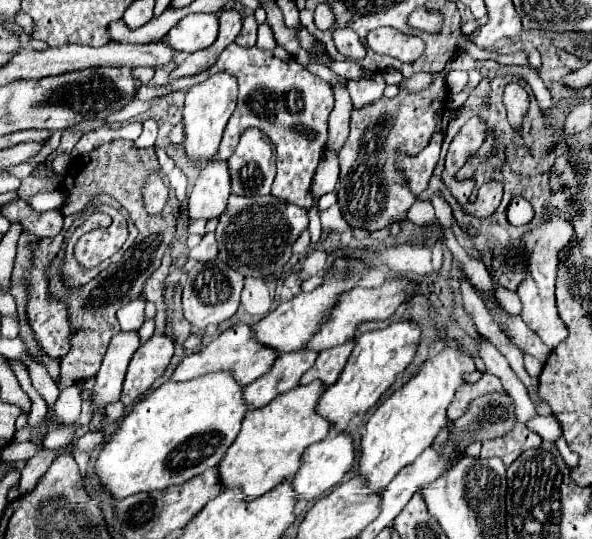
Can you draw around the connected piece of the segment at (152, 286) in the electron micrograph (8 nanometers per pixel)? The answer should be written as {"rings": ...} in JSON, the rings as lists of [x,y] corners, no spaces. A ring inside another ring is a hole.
{"rings":[[[168,248],[164,258],[162,258],[160,268],[150,276],[150,280],[146,280],[144,290],[142,290],[142,296],[146,300],[158,304],[158,314],[156,314],[156,328],[158,328],[158,332],[164,332],[164,326],[166,326],[166,316],[164,316],[164,284],[162,282],[164,282],[164,278],[170,272],[170,264],[172,264],[172,258],[170,258],[170,248]]]}

